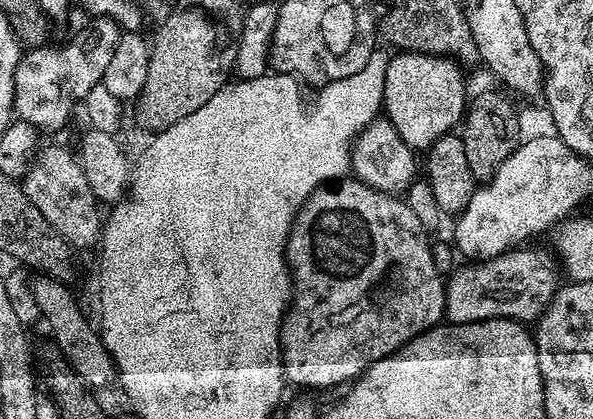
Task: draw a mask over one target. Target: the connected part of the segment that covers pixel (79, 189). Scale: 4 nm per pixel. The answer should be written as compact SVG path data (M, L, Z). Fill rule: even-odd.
M63 146L40 149L37 157L27 167L21 185L25 196L36 206L38 212L57 228L59 235L70 242L76 251L100 245L105 218L102 213L99 215L101 203L95 198L76 155L74 158Z

